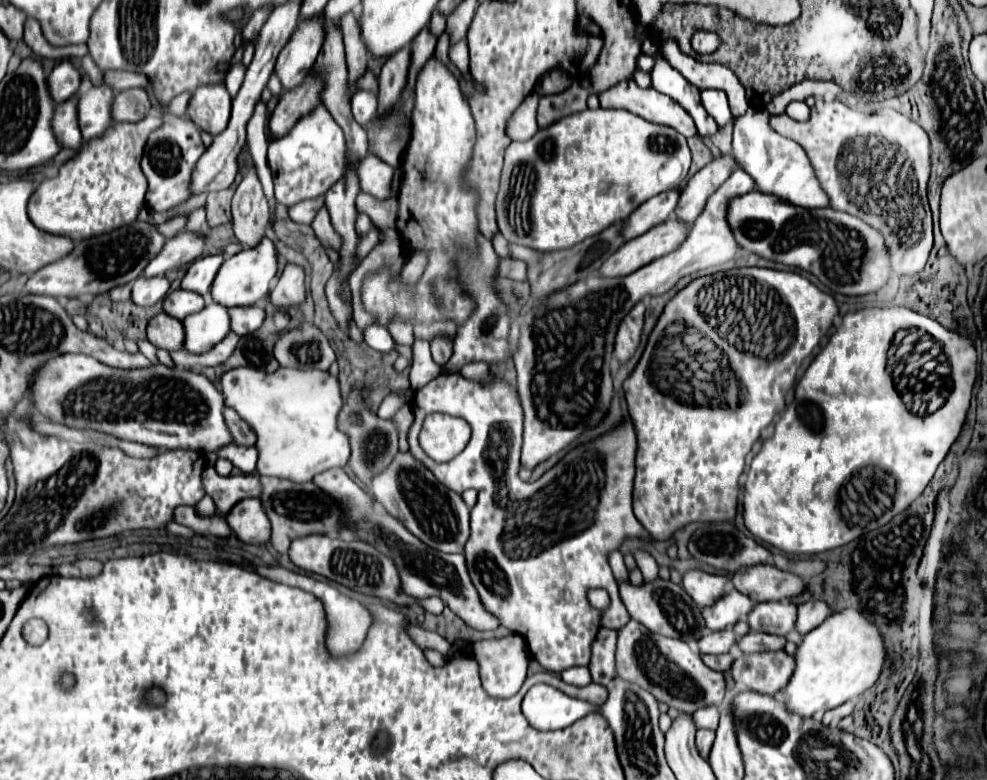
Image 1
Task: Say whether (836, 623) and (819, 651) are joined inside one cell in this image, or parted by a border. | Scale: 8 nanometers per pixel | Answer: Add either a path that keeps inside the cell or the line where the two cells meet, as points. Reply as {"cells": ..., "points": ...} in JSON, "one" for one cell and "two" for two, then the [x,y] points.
{"cells":"one","points":[[825,649]]}

